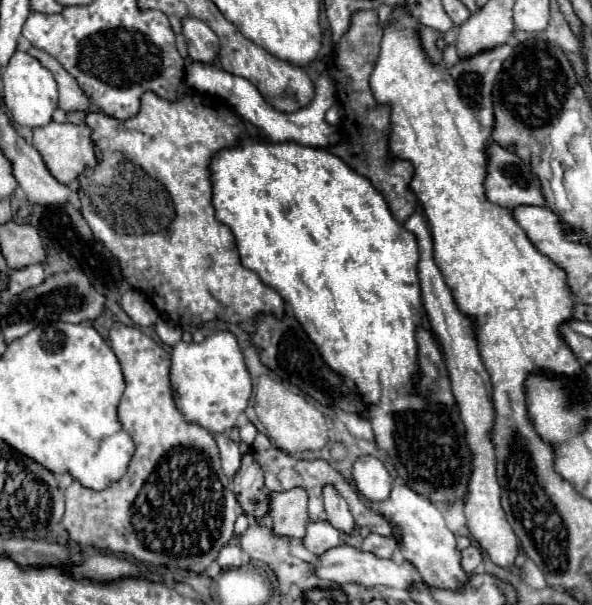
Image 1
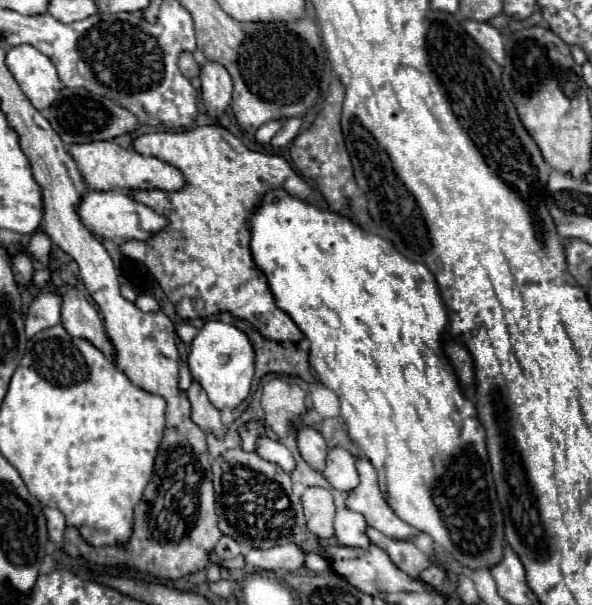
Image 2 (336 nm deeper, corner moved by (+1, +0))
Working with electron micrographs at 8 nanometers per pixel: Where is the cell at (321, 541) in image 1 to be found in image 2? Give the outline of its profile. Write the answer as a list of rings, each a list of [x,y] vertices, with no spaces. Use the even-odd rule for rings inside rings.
[[[350,509],[336,511],[334,517],[334,537],[344,547],[360,547],[366,549],[370,545],[370,539],[366,537],[366,519]]]

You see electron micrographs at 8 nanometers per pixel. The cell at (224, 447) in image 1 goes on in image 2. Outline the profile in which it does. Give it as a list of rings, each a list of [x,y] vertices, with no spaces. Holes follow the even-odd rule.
[[[192,381],[190,389],[186,391],[190,403],[192,403],[192,421],[204,431],[204,433],[210,433],[218,439],[222,439],[228,431],[228,427],[220,421],[220,411],[214,409],[206,397],[206,393],[202,391],[202,387]]]

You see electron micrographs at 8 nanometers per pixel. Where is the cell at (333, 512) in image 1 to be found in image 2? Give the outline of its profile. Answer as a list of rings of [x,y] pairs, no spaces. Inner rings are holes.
[[[300,429],[298,431],[298,449],[300,449],[300,455],[302,459],[318,473],[324,471],[324,463],[326,463],[326,457],[328,457],[328,447],[326,447],[326,441],[322,439],[322,435],[314,429]]]

